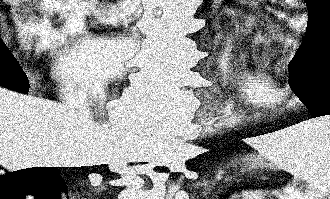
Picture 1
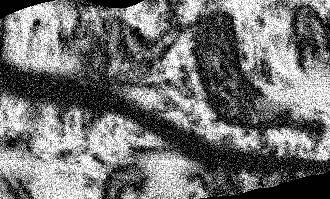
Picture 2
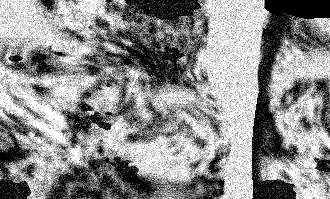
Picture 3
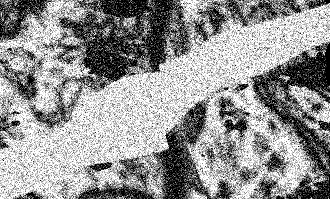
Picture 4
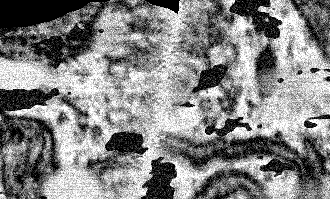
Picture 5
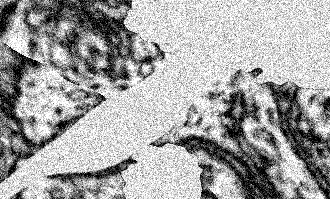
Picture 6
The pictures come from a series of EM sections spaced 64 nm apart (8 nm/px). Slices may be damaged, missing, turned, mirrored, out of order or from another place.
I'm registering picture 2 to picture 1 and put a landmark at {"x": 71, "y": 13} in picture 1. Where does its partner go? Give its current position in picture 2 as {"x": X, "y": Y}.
{"x": 82, "y": 166}

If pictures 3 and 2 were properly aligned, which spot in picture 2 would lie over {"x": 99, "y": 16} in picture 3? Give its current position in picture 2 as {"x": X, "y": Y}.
{"x": 49, "y": 65}

